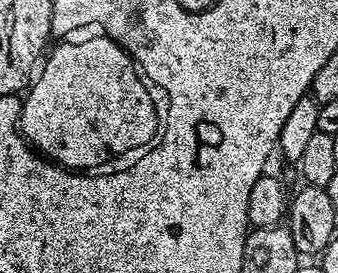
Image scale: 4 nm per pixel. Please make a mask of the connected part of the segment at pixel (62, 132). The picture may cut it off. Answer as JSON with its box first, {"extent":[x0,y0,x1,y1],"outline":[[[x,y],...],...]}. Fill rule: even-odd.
{"extent":[19,36,159,176],"outline":[[[98,36],[98,38],[85,38],[82,42],[69,41],[73,40],[58,41],[61,43],[59,43],[57,47],[54,45],[52,49],[48,51],[47,57],[40,67],[39,73],[32,79],[31,85],[28,87],[27,93],[24,95],[21,103],[19,129],[21,133],[24,134],[26,142],[28,142],[38,154],[47,158],[48,161],[57,163],[58,167],[66,170],[100,172],[102,175],[106,176],[119,172],[120,170],[131,168],[139,160],[143,160],[143,156],[159,138],[159,106],[157,110],[156,104],[153,103],[152,96],[149,95],[150,87],[147,85],[146,79],[139,73],[136,62],[130,58],[127,51],[123,49],[118,42],[113,42],[111,39],[104,36]]]}

